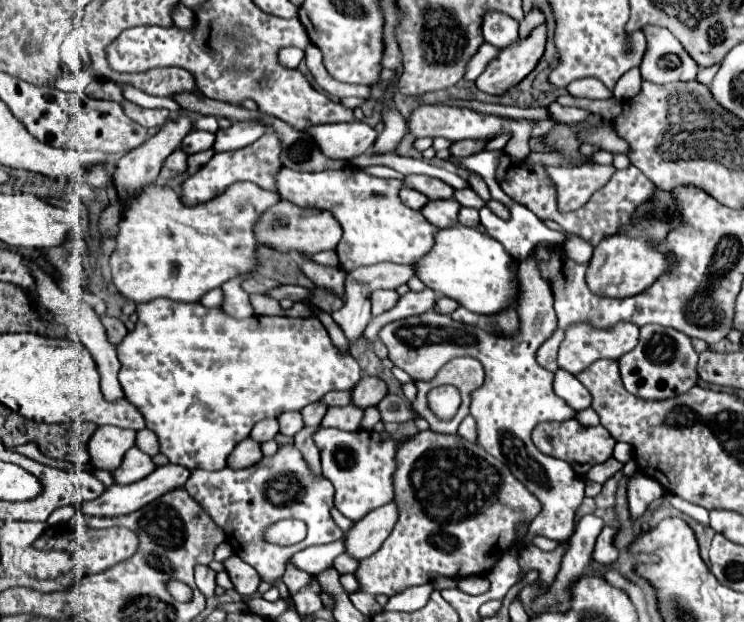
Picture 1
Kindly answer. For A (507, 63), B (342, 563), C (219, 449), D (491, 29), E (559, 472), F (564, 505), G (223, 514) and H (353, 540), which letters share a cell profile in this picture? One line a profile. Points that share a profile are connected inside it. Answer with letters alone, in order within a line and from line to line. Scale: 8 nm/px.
A
B
C
D
E F
G
H

